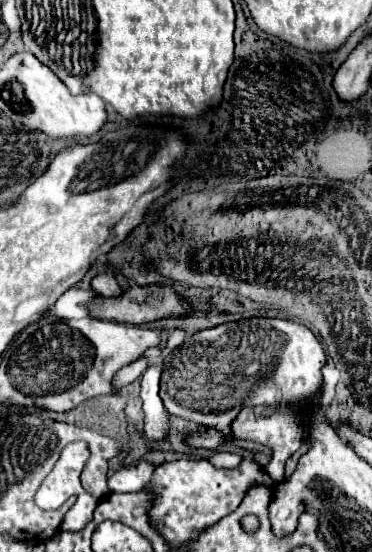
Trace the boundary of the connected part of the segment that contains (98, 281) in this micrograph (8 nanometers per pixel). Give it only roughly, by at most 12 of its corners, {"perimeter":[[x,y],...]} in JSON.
{"perimeter":[[100,273],[92,279],[92,289],[102,297],[120,295],[116,277]]}

